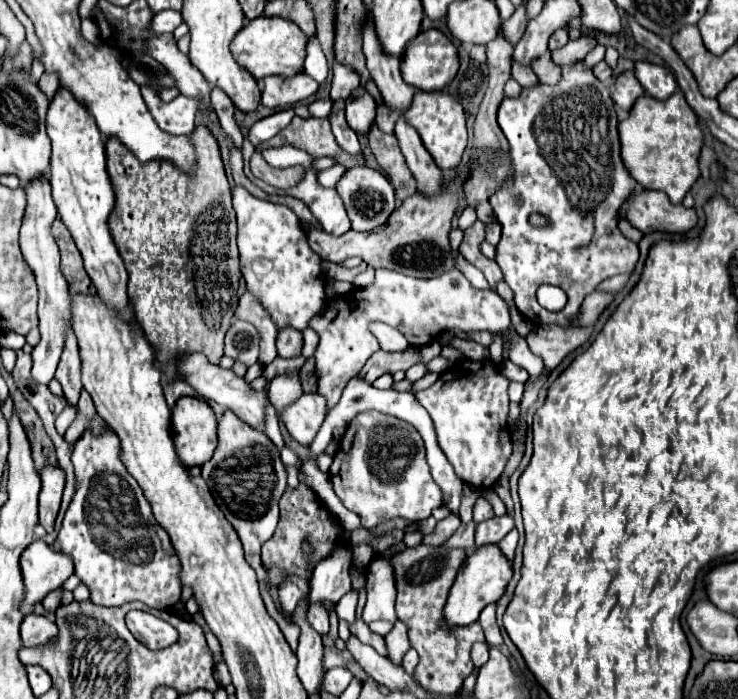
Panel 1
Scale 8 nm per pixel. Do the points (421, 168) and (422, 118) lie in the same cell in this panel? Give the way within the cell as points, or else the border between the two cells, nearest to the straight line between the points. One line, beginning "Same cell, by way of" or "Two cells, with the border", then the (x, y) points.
Two cells, with the border (404, 114), (406, 122), (418, 131), (424, 148), (428, 150), (430, 156), (434, 159), (436, 166), (445, 173)

